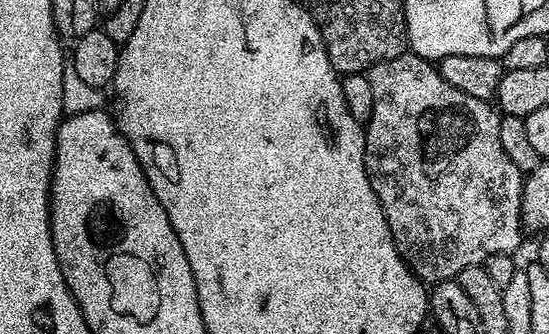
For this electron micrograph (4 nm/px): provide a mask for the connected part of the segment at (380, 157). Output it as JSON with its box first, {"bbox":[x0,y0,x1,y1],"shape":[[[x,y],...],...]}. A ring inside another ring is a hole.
{"bbox":[364,52,526,283],"shape":[[[414,52],[403,53],[394,59],[377,61],[367,70],[370,79],[370,88],[374,94],[374,115],[366,126],[366,140],[364,143],[364,166],[366,175],[370,179],[370,187],[374,187],[374,195],[378,195],[378,203],[386,215],[386,223],[390,227],[390,235],[394,239],[397,251],[402,260],[408,264],[409,269],[425,283],[437,281],[450,281],[459,278],[466,267],[483,265],[490,255],[499,253],[515,254],[520,240],[526,236],[526,230],[520,220],[522,215],[522,191],[524,190],[525,174],[514,167],[511,159],[506,159],[506,151],[502,147],[502,139],[498,139],[498,127],[501,114],[489,102],[474,99],[474,95],[466,95],[466,91],[458,91],[442,79],[439,68],[429,63],[425,57],[419,57]]]}

